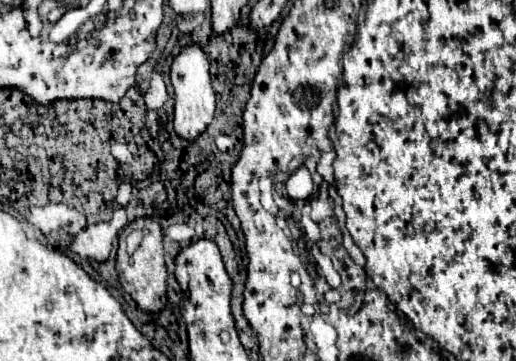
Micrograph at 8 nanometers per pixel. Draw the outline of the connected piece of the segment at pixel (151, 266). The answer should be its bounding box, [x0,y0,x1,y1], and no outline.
[116,218,166,312]

